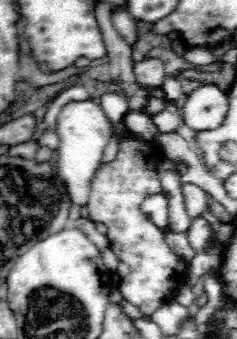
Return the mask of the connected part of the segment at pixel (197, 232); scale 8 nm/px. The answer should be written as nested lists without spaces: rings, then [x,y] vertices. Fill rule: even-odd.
[[[198,216],[192,222],[192,226],[190,226],[190,230],[186,234],[188,234],[188,242],[190,242],[190,246],[194,250],[204,250],[208,240],[212,238],[212,228],[210,228],[210,224],[202,216]]]

